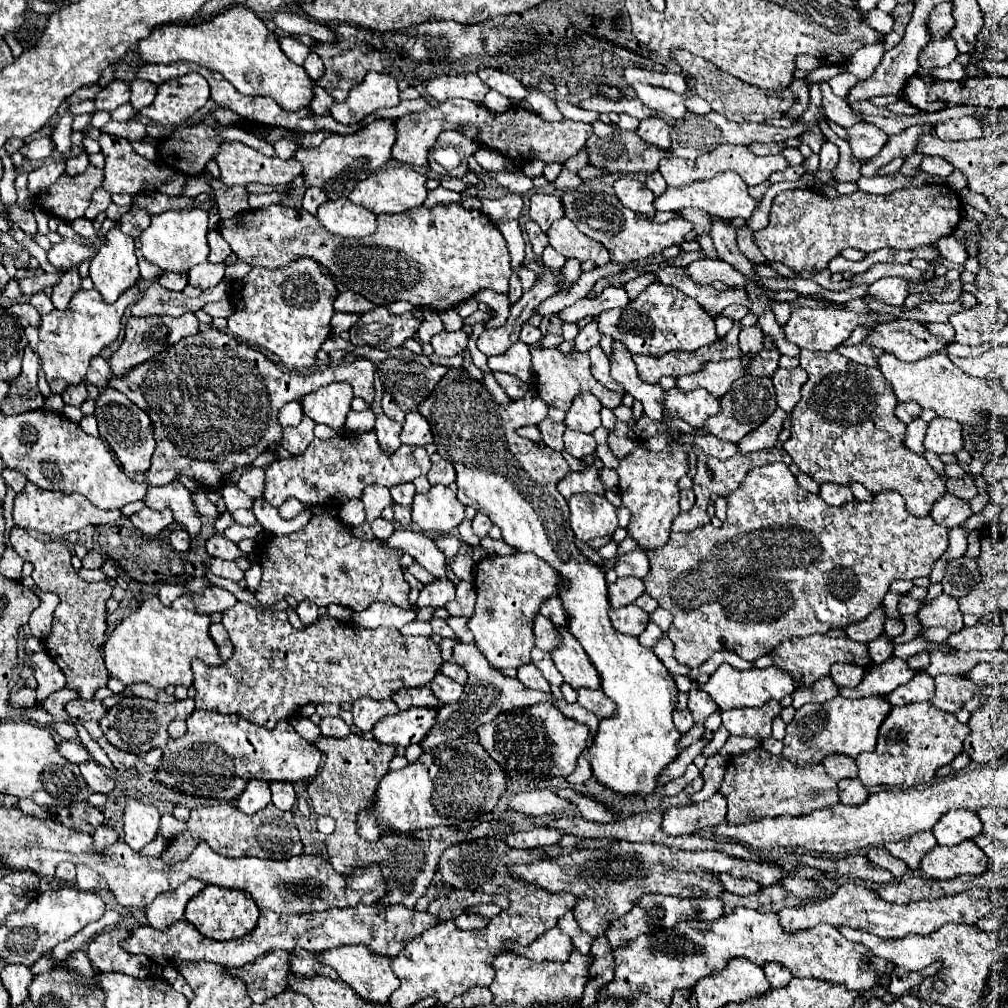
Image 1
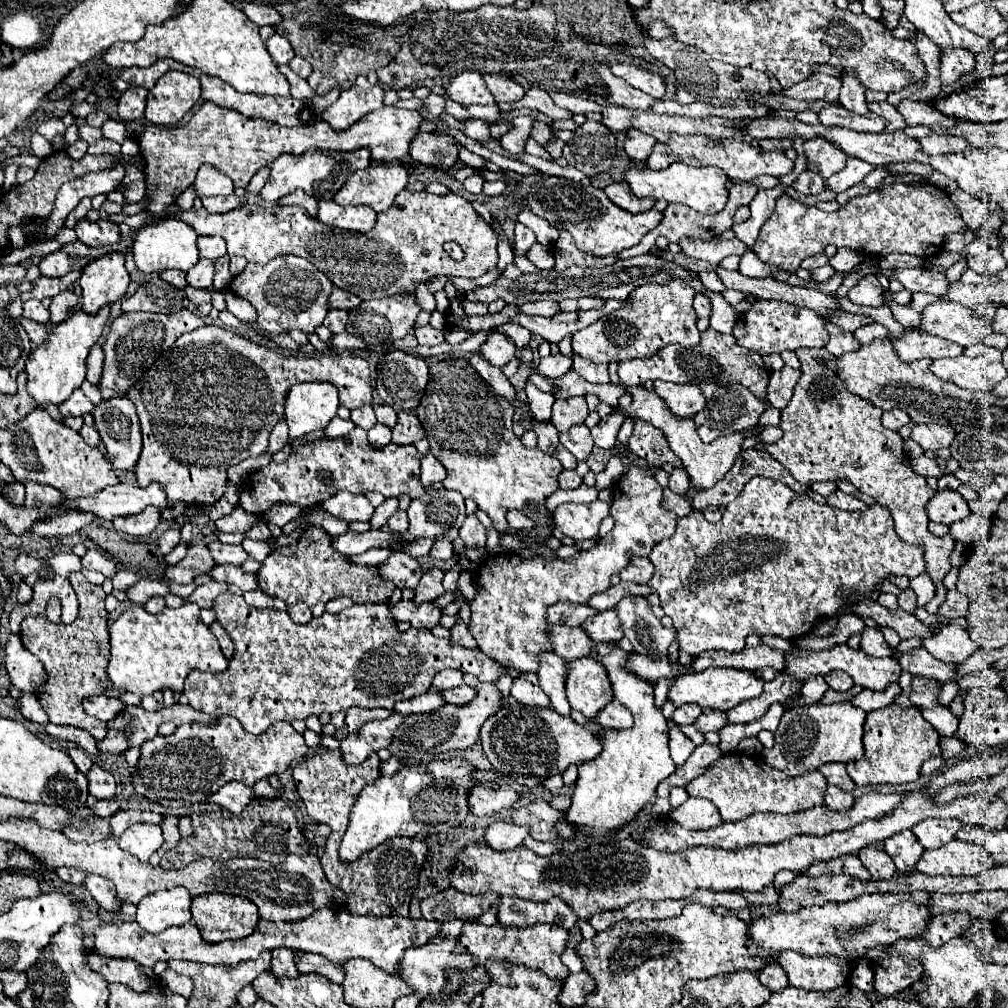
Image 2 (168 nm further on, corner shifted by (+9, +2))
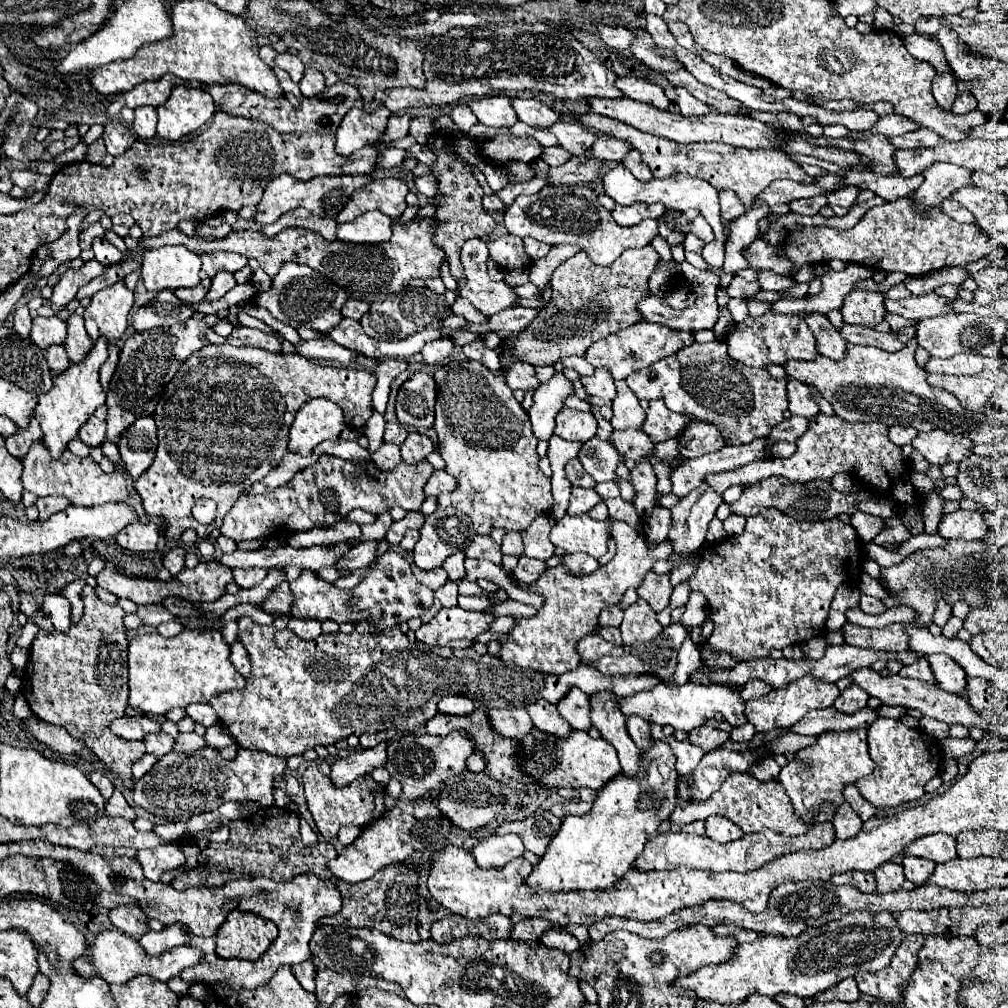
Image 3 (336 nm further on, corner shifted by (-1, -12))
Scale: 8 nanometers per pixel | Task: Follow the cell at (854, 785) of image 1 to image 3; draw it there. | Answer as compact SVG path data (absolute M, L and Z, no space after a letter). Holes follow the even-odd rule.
M843 803L839 807L839 811L835 813L835 817L831 819L831 823L835 825L835 837L837 839L851 839L855 837L861 827L863 827L863 821L855 815L855 811L849 807L849 803Z

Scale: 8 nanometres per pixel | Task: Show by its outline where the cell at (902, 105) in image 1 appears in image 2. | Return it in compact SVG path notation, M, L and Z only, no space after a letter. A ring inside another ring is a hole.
M905 99L901 101L901 105L897 105L899 113L903 115L907 125L941 125L941 127L951 127L953 121L947 119L943 113L937 113L937 109L933 109L927 103L919 103L919 101L911 101Z

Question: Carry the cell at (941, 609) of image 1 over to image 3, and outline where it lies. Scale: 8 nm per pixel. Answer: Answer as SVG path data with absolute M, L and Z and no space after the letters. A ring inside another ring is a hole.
M983 607L983 609L971 609L967 619L963 621L963 627L975 635L975 633L983 633L983 631L989 631L997 625L997 615L993 609L989 607Z

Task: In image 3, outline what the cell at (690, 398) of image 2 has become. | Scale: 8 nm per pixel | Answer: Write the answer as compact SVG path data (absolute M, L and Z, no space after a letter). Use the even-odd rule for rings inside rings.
M655 399L649 403L645 421L639 429L647 433L653 443L661 443L661 441L677 437L679 431L687 425L687 421L689 419L683 419L683 415L669 411L665 403L659 403L659 399Z

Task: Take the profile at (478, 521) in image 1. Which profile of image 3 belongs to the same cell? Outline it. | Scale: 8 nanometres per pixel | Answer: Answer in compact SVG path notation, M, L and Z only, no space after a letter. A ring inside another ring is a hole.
M483 535L473 537L465 555L471 559L487 559L487 561L493 561L495 565L501 565L501 557L503 557L501 547L491 537L483 537Z

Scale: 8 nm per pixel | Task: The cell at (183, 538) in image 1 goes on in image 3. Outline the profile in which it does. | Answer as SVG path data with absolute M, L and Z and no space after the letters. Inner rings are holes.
M175 547L175 549L167 551L167 555L163 557L163 567L165 567L171 575L177 575L177 573L185 567L183 559L185 559L185 549L183 549L183 547Z

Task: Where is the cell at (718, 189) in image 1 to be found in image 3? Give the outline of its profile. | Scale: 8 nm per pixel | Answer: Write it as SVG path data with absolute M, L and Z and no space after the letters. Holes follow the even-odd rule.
M617 165L615 169L607 171L605 177L603 177L603 189L605 193L619 205L633 205L633 203L663 203L667 209L675 209L675 211L681 211L681 209L699 209L701 215L707 219L707 223L713 227L715 231L715 241L713 243L707 243L701 251L701 257L705 259L705 263L713 269L721 269L723 267L723 253L725 253L725 247L721 241L725 241L725 235L723 235L723 225L721 225L721 213L719 213L719 195L717 195L717 189L711 187L707 181L701 181L701 179L695 179L691 175L685 175L685 173L675 173L671 177L665 177L665 179L651 179L647 183L639 181L633 177L633 173L629 169L625 169L623 165Z

